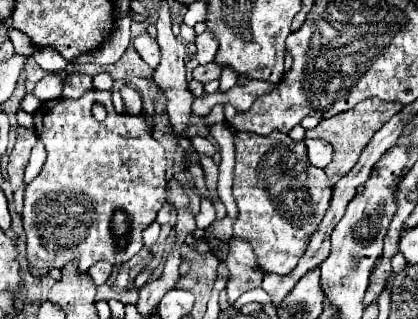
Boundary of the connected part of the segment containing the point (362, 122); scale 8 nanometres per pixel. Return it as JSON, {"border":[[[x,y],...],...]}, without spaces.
{"border":[[[364,99],[360,101],[352,111],[344,111],[336,117],[330,117],[326,121],[322,121],[318,125],[318,129],[310,129],[306,131],[308,137],[316,135],[316,137],[328,137],[328,143],[332,143],[334,147],[334,159],[330,165],[324,167],[324,173],[328,175],[330,183],[336,183],[338,179],[342,179],[358,161],[362,149],[368,145],[368,141],[372,139],[372,135],[394,115],[402,109],[402,103],[394,103],[394,101],[382,101],[382,99]]]}

